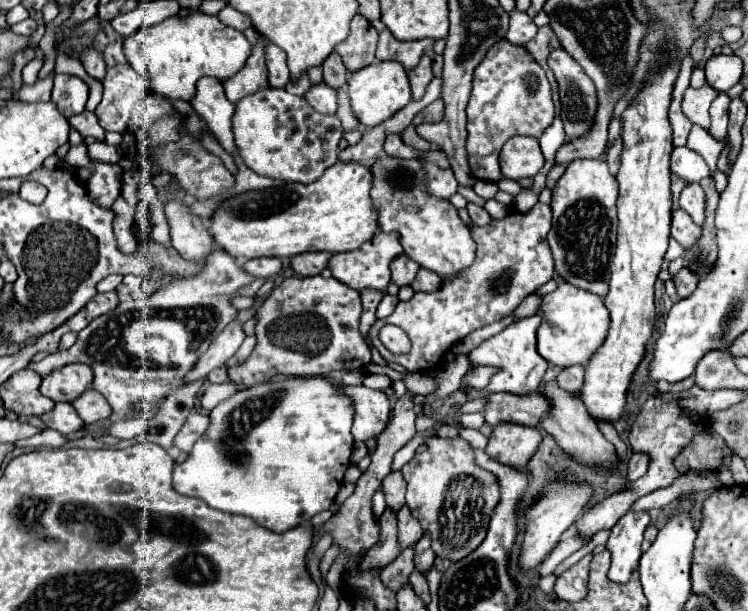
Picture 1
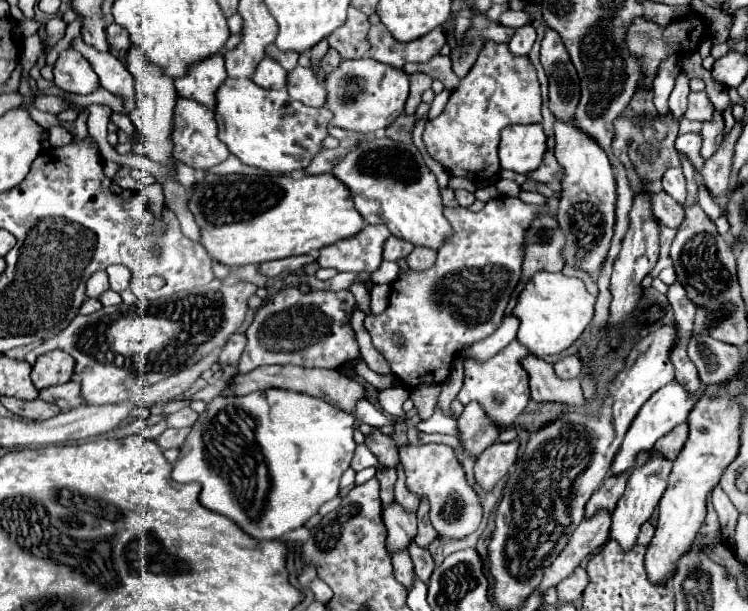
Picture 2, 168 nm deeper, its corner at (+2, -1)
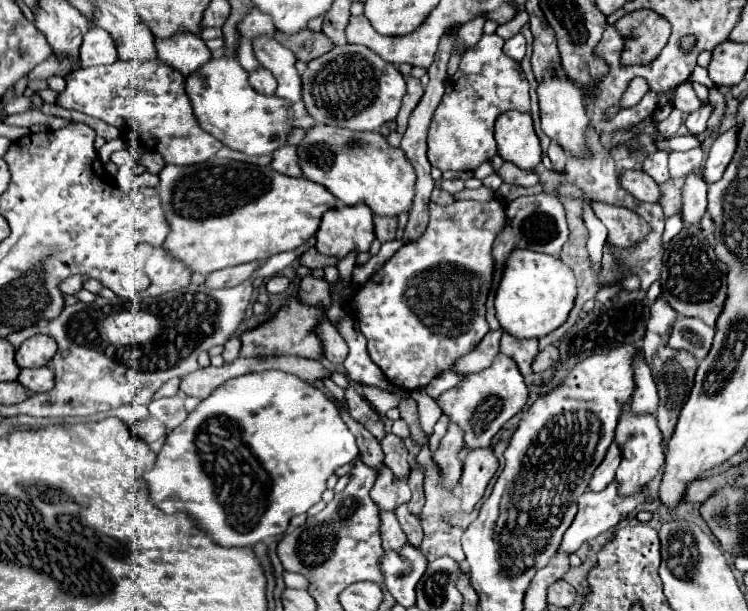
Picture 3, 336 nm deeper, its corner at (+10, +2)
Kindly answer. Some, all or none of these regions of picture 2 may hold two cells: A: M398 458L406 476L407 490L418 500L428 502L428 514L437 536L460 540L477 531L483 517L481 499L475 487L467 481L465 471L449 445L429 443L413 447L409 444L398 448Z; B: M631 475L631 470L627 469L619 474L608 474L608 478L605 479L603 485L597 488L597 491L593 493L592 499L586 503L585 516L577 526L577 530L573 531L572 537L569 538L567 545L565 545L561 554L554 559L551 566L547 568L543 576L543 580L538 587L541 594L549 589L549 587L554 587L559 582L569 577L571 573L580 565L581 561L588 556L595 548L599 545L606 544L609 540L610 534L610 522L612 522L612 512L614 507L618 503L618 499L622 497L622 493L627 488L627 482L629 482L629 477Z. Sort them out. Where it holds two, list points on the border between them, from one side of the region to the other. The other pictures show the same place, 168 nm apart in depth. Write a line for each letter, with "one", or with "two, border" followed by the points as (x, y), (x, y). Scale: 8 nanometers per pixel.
A: one
B: two, border (611, 512), (607, 508), (599, 508), (591, 516), (584, 517)

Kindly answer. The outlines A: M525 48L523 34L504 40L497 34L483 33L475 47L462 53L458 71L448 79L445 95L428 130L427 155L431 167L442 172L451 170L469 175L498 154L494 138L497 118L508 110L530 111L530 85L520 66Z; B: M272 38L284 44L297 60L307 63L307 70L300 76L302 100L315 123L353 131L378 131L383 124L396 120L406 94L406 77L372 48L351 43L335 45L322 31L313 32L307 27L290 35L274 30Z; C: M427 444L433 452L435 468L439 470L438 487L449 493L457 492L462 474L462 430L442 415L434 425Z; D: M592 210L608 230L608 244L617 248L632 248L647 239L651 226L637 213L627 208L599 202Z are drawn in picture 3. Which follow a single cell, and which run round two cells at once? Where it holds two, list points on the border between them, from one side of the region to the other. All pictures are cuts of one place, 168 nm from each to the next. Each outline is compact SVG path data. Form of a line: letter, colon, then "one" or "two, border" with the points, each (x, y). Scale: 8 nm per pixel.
A: two, border (504, 40), (501, 48), (502, 51), (519, 63)
B: two, border (335, 46), (321, 55), (307, 63)
C: two, border (450, 423), (438, 446), (432, 451)
D: one

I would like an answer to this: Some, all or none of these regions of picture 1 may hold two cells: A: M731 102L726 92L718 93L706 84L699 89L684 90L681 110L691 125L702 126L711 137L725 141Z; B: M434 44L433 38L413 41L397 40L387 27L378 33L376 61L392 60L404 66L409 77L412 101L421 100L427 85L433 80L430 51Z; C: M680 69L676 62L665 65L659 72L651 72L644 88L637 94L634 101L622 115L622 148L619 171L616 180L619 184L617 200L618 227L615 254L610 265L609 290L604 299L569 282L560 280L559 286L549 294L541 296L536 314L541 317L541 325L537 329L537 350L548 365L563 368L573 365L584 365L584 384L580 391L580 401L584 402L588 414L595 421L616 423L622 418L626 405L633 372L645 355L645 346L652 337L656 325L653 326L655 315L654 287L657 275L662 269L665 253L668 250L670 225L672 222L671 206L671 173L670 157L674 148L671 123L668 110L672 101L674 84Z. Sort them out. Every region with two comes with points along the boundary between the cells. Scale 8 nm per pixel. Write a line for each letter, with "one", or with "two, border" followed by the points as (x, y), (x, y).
A: two, border (718, 93), (709, 105), (709, 125), (707, 129)
B: two, border (429, 52), (426, 52), (419, 59), (414, 68), (407, 71)
C: two, border (604, 299), (603, 302), (609, 317), (608, 330), (604, 340), (585, 365)

